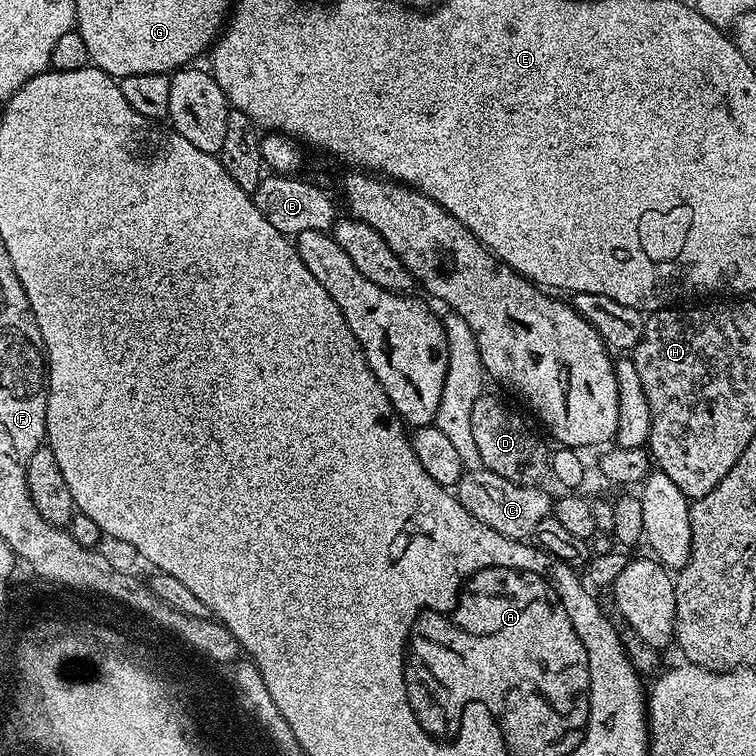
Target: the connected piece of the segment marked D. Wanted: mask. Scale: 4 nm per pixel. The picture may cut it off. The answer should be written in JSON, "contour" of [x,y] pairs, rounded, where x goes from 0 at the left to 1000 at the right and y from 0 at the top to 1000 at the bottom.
{"contour":[[[642,521],[627,532],[622,569],[627,571],[627,590],[632,590],[636,615],[659,627],[659,632],[669,632],[681,640],[709,640],[713,630],[726,623],[726,594],[720,594],[718,585],[698,567],[697,558],[659,525]]]}

